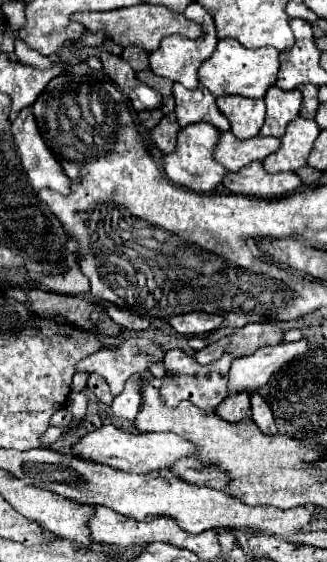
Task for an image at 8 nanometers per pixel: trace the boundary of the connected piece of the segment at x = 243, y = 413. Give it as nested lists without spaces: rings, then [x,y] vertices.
[[[235,393],[231,397],[225,397],[225,401],[215,409],[215,413],[229,423],[251,419],[249,393]]]

